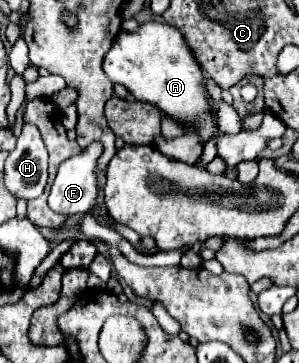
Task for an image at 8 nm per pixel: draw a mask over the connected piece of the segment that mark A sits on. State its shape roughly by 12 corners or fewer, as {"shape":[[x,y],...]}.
{"shape":[[176,28],[122,30],[102,68],[208,142],[216,108]]}

